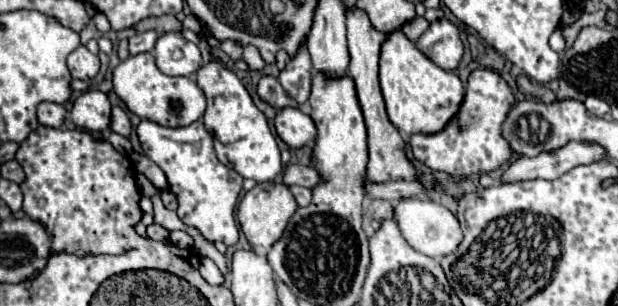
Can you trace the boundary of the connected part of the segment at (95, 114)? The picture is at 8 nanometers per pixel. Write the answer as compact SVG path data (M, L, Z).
M90 89L74 101L70 119L74 121L74 125L78 125L86 131L100 133L110 127L110 107L112 105L102 91Z

